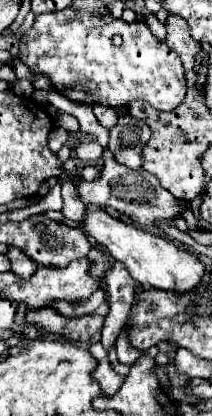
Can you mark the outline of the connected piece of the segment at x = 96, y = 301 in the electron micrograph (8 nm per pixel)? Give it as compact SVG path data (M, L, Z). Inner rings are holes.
M104 280L102 288L90 296L90 300L78 300L78 302L56 302L52 304L62 316L84 316L84 314L98 314L106 316L108 314L108 300L106 300L106 290L104 290Z

